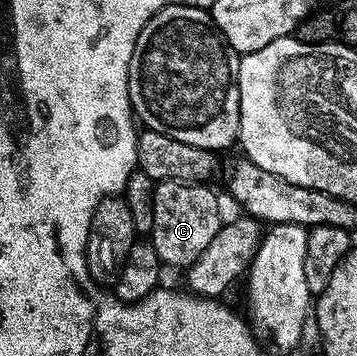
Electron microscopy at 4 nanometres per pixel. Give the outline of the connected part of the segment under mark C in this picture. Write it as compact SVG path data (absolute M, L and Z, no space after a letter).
M159 180L152 198L152 230L148 242L156 250L163 265L185 270L208 250L208 242L222 229L224 217L218 213L218 200L205 183L182 180Z

